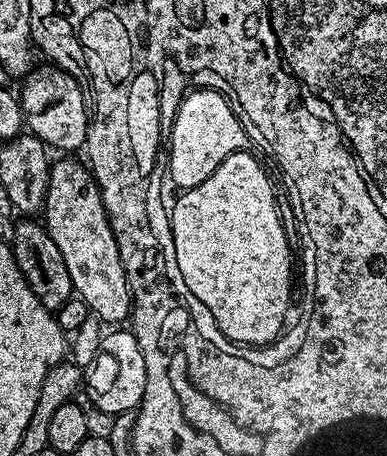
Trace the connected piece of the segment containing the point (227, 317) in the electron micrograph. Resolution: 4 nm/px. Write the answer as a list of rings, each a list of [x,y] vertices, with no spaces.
[[[232,157],[208,185],[200,185],[196,193],[188,193],[188,197],[180,201],[180,209],[176,209],[172,239],[175,254],[179,254],[181,266],[186,268],[182,277],[188,277],[188,285],[196,289],[196,297],[204,297],[204,301],[212,305],[209,314],[214,315],[224,347],[255,350],[271,346],[289,316],[284,310],[284,297],[288,297],[288,265],[284,263],[286,259],[280,259],[286,249],[280,238],[280,225],[272,229],[272,221],[276,221],[276,213],[272,213],[268,181],[264,181],[264,173],[260,173],[248,157]]]

